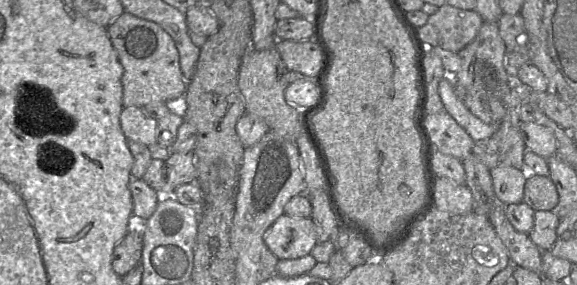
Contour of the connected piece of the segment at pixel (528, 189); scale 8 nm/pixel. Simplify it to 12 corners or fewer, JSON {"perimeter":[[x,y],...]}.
{"perimeter":[[528,174],[523,201],[554,210],[559,195],[549,175]]}

